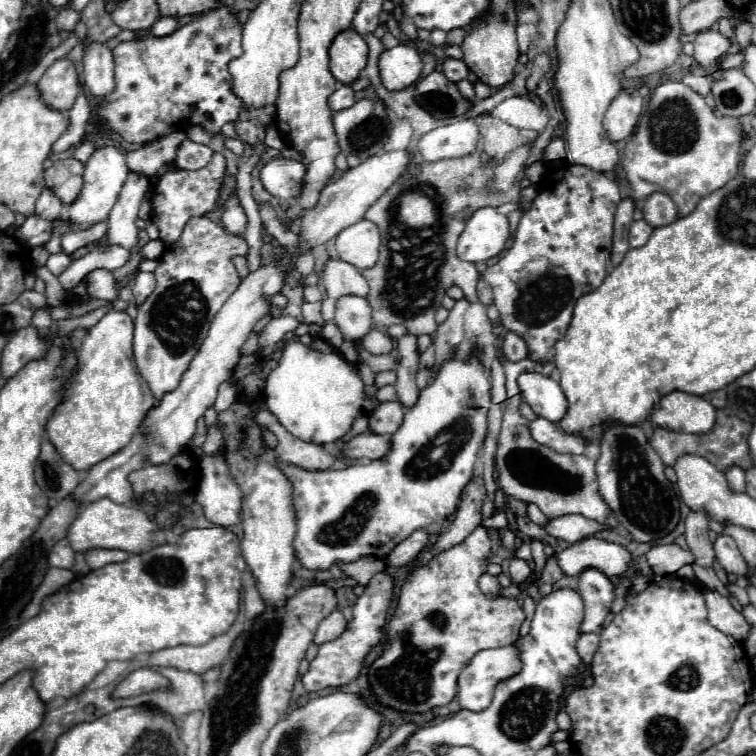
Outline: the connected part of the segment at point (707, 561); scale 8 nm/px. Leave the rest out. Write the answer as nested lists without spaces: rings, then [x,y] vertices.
[[[690,513],[686,517],[686,543],[694,555],[694,563],[700,567],[712,567],[714,565],[714,549],[712,541],[708,537],[708,515],[706,513]]]

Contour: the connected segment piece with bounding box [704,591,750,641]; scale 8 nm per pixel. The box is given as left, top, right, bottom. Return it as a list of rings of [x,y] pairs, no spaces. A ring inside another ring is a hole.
[[[704,591],[706,607],[708,607],[708,623],[720,629],[722,633],[734,637],[736,641],[744,641],[750,625],[746,623],[744,615],[738,613],[726,597],[722,597],[718,591]]]

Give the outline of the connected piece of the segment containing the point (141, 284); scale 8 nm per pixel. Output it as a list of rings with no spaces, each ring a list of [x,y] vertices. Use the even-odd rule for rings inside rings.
[[[138,273],[132,283],[132,293],[136,297],[136,305],[142,305],[150,297],[154,287],[156,287],[154,273]]]

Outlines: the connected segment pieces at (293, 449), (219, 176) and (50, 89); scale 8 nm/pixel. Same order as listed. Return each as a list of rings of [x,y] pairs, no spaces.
[[[260,409],[256,413],[256,423],[260,427],[270,429],[276,435],[278,445],[274,451],[280,461],[300,465],[302,469],[330,469],[332,467],[334,457],[322,445],[296,439],[278,423],[278,419],[268,409]]]
[[[214,153],[210,165],[196,169],[196,171],[184,171],[184,169],[172,169],[164,173],[154,187],[152,195],[152,223],[160,231],[160,239],[170,245],[178,241],[182,235],[182,229],[190,217],[196,215],[206,215],[208,211],[214,211],[218,207],[218,191],[224,181],[224,171],[226,171],[226,161],[220,153]]]
[[[68,59],[54,61],[46,69],[42,79],[36,83],[36,89],[42,97],[42,101],[50,109],[56,109],[60,113],[70,111],[76,101],[76,95],[80,91],[78,75],[76,75],[72,61],[68,61]]]

